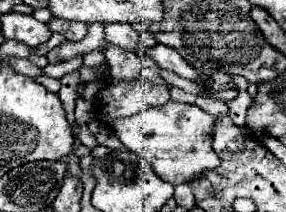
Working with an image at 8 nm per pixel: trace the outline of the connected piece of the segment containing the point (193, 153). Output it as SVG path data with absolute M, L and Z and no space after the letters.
M169 100L165 106L155 106L135 116L119 118L113 122L115 136L121 140L121 144L141 156L147 164L151 164L151 168L155 170L155 174L159 174L159 178L163 178L163 182L171 182L175 186L191 182L201 174L219 168L219 156L211 146L213 128L215 118L203 112L199 106L173 100Z

